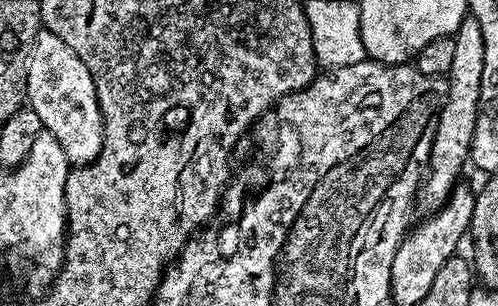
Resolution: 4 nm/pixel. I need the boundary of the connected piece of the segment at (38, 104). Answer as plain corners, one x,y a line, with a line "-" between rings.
42,28
29,49
25,95
28,108
33,109
42,121
42,130
59,139
59,147
63,147
70,166
87,165
97,159
103,147
103,119
91,71
87,71
83,59
79,59
79,55
75,55
75,51
71,51
71,47
67,47
67,43
63,43
63,39
59,39
59,35
55,35
50,29

